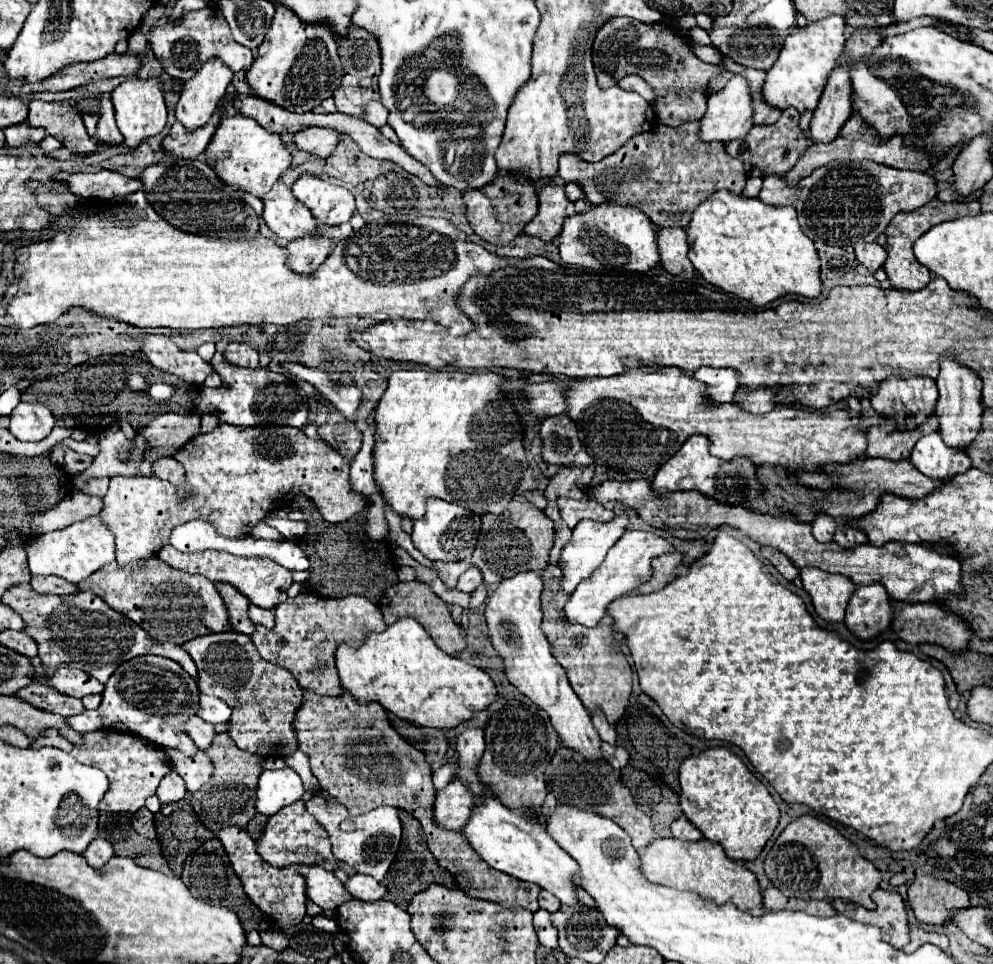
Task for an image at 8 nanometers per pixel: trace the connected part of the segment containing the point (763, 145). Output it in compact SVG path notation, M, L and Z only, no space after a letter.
M793 108L783 110L777 124L753 126L743 140L727 142L727 152L745 164L745 172L749 176L767 176L767 174L783 176L795 166L795 162L803 156L805 148L809 146L809 138L805 136L807 132L801 130L799 118L801 118L801 114L797 110L793 110Z

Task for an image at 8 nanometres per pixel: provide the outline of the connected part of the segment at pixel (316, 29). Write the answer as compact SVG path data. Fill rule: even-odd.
M277 4L271 28L259 46L259 56L247 72L253 92L277 106L293 112L309 112L329 98L339 86L341 62L337 56L335 36L323 22L305 22L287 6Z

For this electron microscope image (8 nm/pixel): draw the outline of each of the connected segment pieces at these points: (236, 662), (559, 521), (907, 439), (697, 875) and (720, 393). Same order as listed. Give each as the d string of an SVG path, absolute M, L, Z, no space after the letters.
M223 632L199 636L183 644L183 650L191 654L197 664L197 684L203 694L219 696L233 706L231 714L231 738L241 750L261 756L287 756L297 738L293 732L293 714L301 704L303 688L287 674L285 668L263 660L247 634Z
M549 504L549 508L547 508L547 516L553 520L553 524L555 524L555 544L553 544L553 548L551 548L551 556L549 556L549 564L551 566L555 566L557 564L557 556L561 554L561 550L563 550L563 546L569 542L569 538L571 538L571 528L563 522L563 518L561 518L561 514L555 510L557 508L557 504Z
M935 412L927 416L927 420L915 430L897 430L893 418L885 418L883 424L867 428L869 446L865 454L871 458L887 458L887 460L909 458L915 442L937 428L939 428L939 416Z
M673 836L657 838L645 850L639 850L639 858L641 858L641 872L653 884L671 886L683 892L685 890L695 892L703 900L711 900L717 904L733 902L741 910L749 910L757 916L763 914L761 888L757 884L755 874L743 868L741 862L727 858L723 848L715 842L709 842L707 838L701 838L697 842L685 842Z
M701 368L693 374L693 378L707 384L709 398L719 404L731 402L735 392L741 386L739 384L741 374L737 374L737 370L729 370L729 368Z

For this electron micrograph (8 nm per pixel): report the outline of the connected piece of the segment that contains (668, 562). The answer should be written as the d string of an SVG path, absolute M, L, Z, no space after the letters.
M665 552L661 556L657 556L653 560L653 576L649 582L645 582L643 586L637 588L639 594L649 594L655 592L659 588L663 588L665 584L669 584L675 576L677 576L677 568L683 562L683 554L681 552Z

